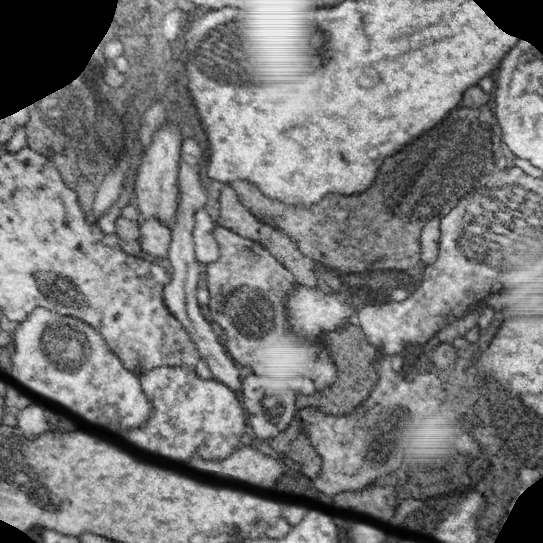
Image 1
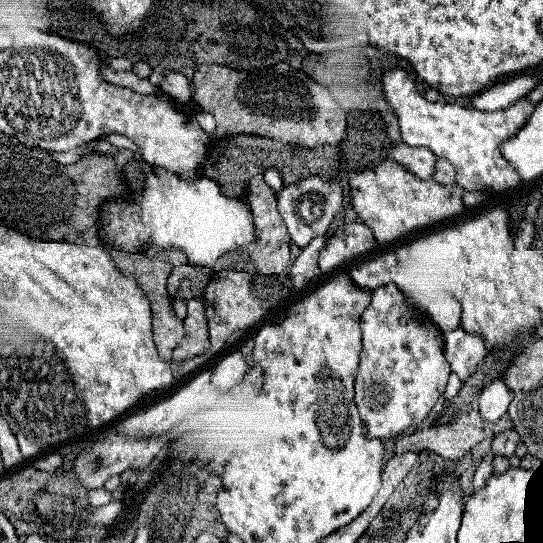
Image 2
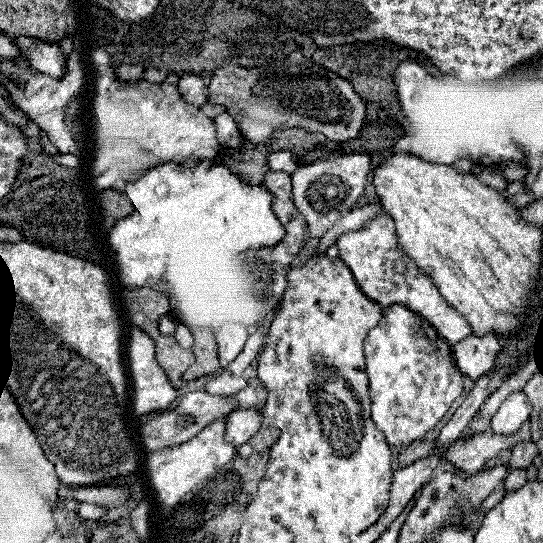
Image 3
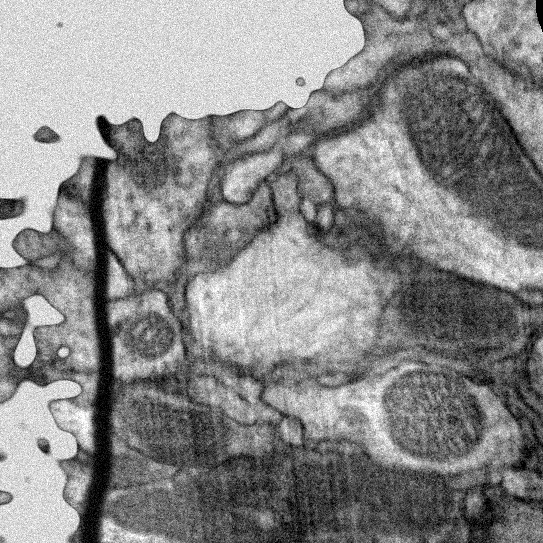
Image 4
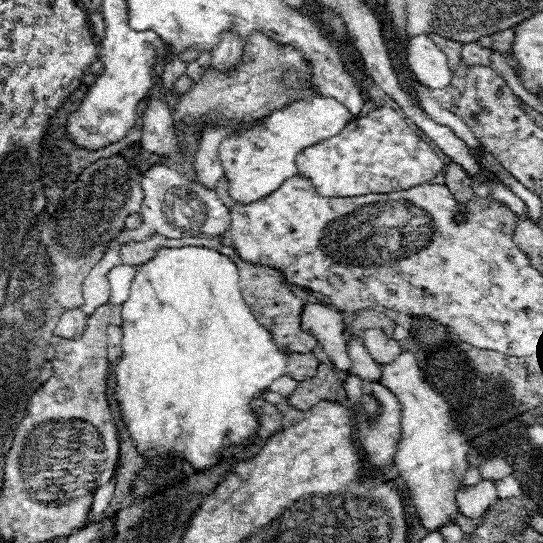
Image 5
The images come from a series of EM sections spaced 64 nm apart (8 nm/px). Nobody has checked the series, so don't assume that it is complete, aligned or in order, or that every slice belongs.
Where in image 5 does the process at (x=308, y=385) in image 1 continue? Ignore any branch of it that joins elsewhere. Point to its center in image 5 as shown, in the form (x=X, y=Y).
(x=120, y=277)

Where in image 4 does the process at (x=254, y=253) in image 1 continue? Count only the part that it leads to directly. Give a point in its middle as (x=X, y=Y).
(x=217, y=234)

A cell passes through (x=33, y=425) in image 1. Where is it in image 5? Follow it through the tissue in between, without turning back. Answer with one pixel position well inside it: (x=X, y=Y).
(x=430, y=65)

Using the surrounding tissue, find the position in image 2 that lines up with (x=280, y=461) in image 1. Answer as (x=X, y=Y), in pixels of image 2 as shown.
(x=343, y=175)

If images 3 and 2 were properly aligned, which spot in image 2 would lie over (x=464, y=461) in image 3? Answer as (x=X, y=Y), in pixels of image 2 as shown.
(x=449, y=451)

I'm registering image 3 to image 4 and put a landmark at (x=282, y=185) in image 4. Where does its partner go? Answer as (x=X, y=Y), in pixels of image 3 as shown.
(x=207, y=363)

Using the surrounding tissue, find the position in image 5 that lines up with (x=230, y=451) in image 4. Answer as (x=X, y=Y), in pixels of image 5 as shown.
(x=58, y=264)

